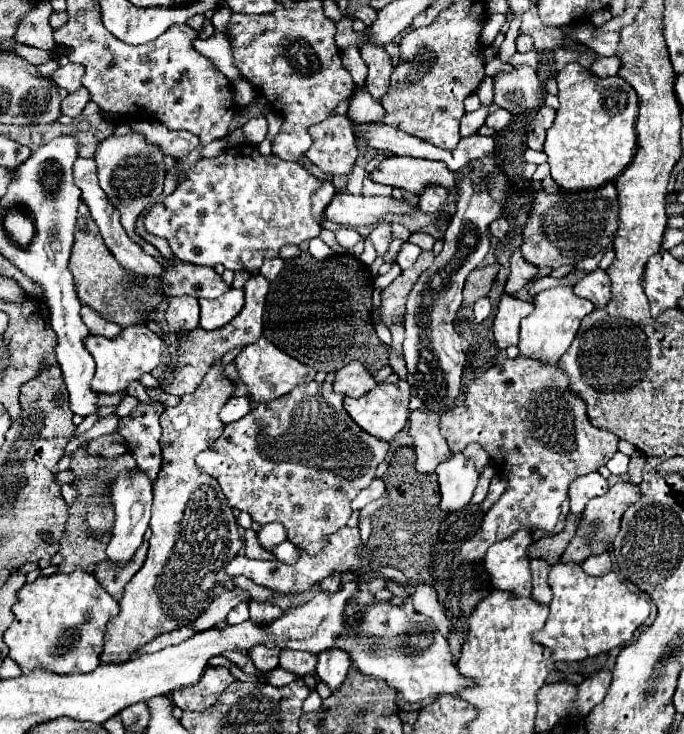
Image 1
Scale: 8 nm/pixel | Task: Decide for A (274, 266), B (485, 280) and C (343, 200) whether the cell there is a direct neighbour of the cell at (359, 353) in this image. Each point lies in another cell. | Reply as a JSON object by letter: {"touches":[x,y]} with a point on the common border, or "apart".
{"A":{"touches":[280,272]},"B":"apart","C":"apart"}

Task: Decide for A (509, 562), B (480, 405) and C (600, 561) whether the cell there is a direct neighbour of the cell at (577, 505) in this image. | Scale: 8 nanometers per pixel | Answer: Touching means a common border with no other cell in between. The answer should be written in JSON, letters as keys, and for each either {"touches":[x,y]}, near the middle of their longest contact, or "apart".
{"A":"apart","B":{"touches":[578,478]},"C":"apart"}

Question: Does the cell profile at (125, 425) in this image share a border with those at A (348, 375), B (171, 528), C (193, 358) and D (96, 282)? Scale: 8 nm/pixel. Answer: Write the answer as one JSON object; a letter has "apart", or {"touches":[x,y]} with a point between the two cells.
{"A":"apart","B":{"touches":[161,451]},"C":"apart","D":"apart"}

